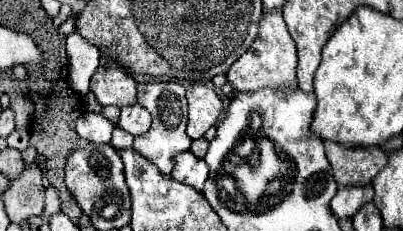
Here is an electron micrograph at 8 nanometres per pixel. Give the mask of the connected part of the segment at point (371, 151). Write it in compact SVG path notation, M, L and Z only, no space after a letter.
M323 142L327 160L333 168L339 186L365 186L371 184L375 174L385 166L387 154L379 146L345 148L337 142Z

